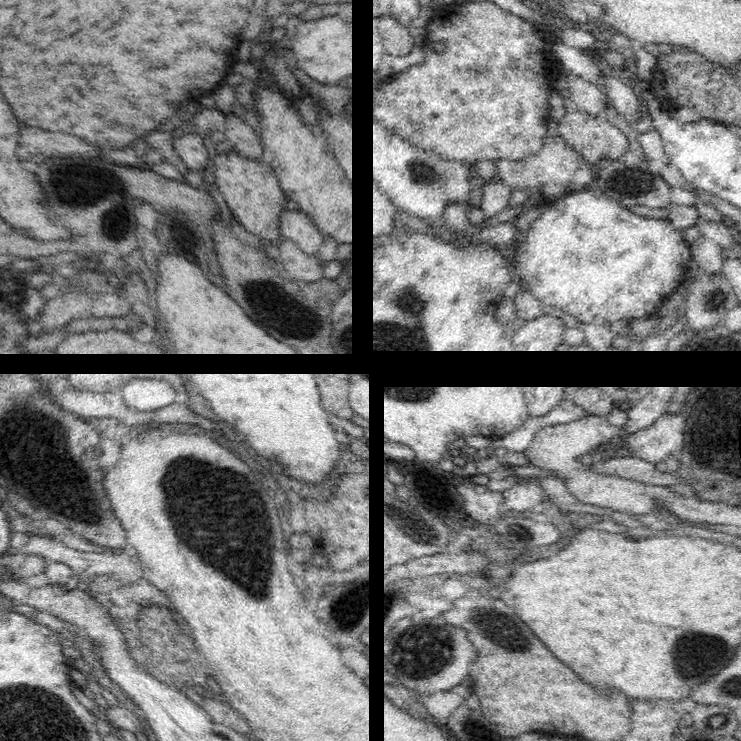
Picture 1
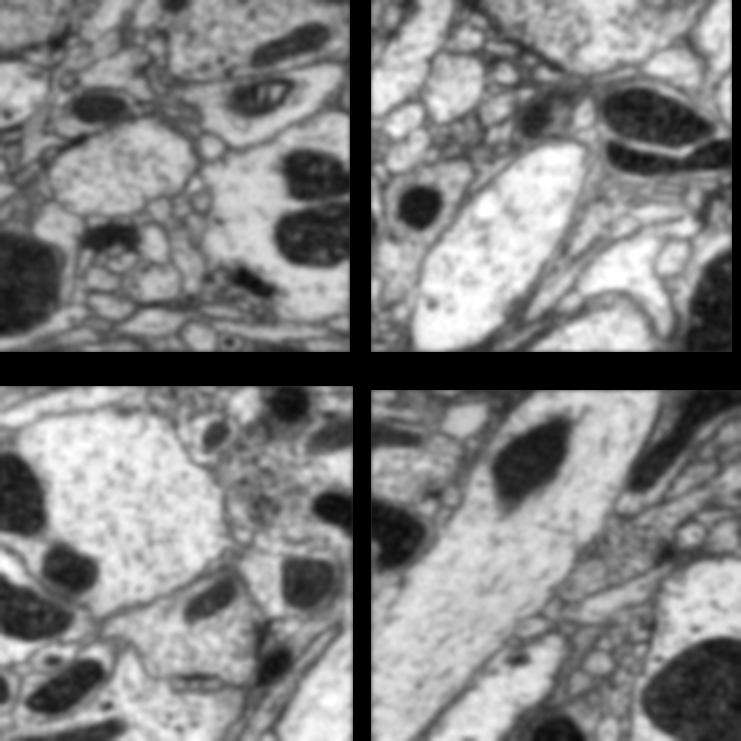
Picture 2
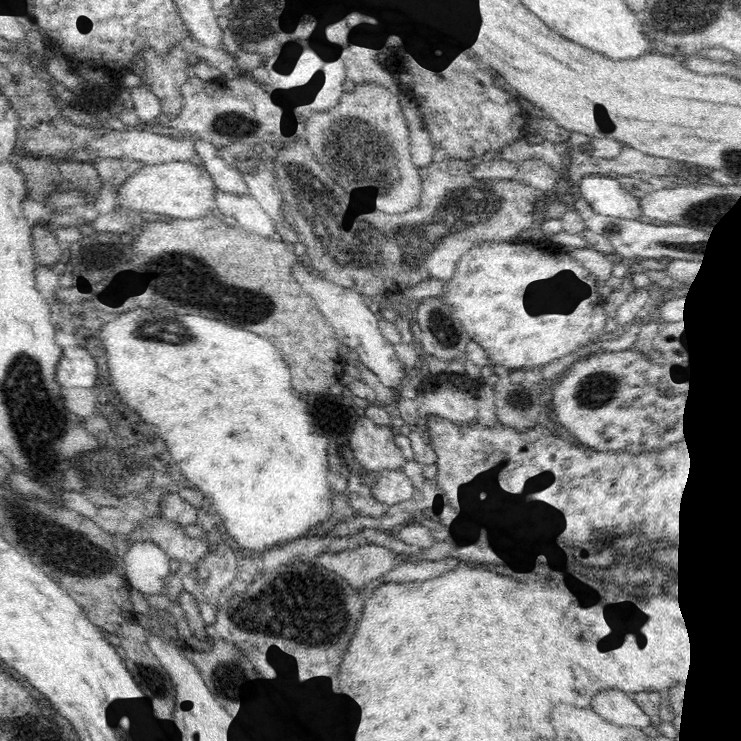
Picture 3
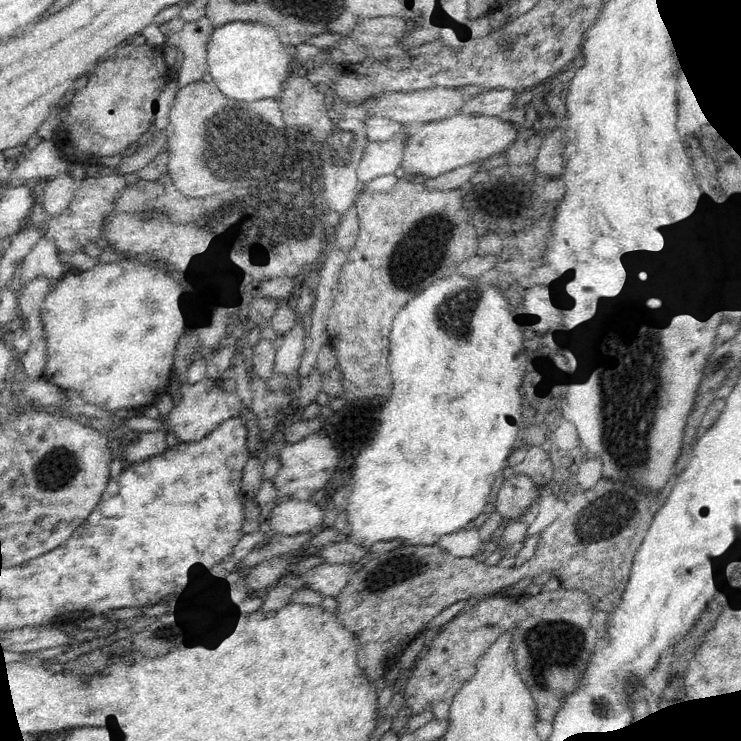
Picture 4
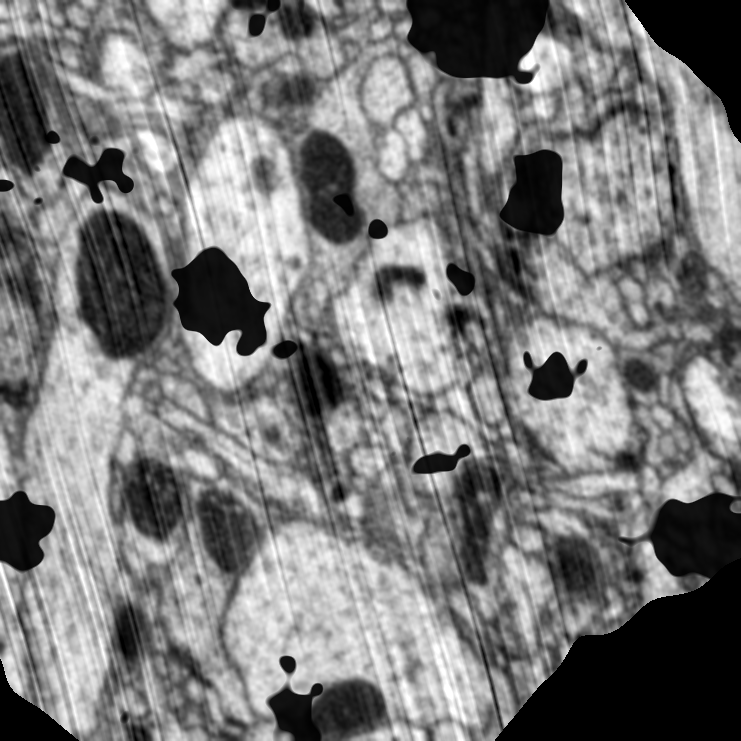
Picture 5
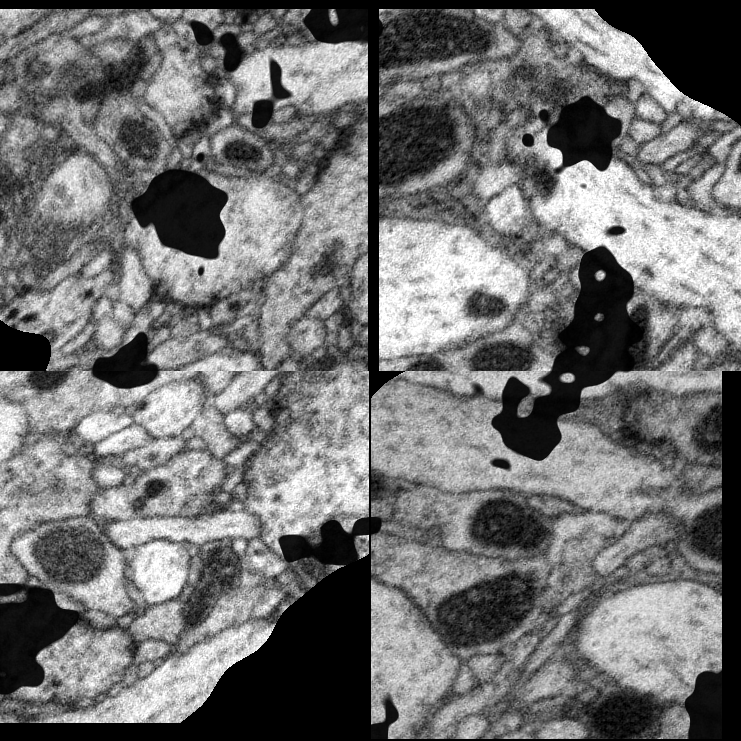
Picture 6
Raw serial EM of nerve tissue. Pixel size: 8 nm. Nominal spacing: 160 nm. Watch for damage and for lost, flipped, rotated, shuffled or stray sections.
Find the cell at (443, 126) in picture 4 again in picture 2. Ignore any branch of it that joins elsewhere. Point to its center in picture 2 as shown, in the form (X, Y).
(455, 83)

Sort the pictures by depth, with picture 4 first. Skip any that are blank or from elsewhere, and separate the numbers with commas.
4, 3, 6, 5, 1, 2

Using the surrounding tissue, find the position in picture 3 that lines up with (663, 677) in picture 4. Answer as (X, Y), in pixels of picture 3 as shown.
(54, 698)

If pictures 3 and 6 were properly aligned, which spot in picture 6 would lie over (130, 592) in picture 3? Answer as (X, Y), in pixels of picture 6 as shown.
(637, 456)

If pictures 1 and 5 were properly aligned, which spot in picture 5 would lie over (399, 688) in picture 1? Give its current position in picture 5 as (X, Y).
(126, 509)

